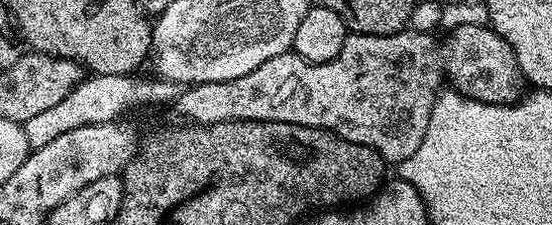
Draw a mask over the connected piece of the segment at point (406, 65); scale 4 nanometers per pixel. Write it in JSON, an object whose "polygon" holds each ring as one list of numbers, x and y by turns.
{"polygon":[[488,24,457,25,444,34,446,37,442,41,429,33,409,32,391,35,349,33,343,51,327,63,311,63,292,51,275,55,275,59,267,59,267,63,255,67,255,71,247,71,247,75,239,75,239,79,186,88,172,102,171,109,182,117,182,122,199,125,224,121,278,121,326,129,351,143,371,147,387,163,400,163,419,151,445,77,456,92,476,101,512,105,522,100,527,82,515,59,515,51,511,51,507,42]]}

